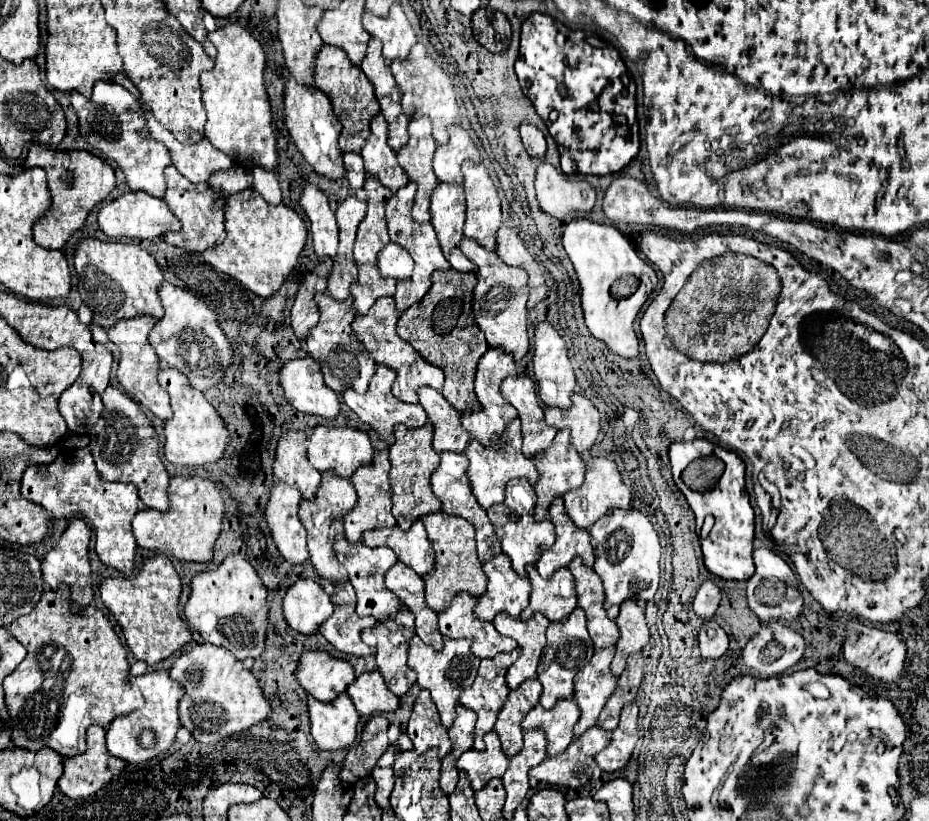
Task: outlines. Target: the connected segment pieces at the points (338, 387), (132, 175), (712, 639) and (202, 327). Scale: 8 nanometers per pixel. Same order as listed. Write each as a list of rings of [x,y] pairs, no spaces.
[[[317,293],[317,307],[321,311],[321,319],[319,323],[311,329],[311,335],[307,337],[307,349],[311,353],[311,357],[315,361],[321,363],[321,371],[325,377],[325,383],[335,391],[335,393],[343,393],[347,389],[355,389],[357,393],[365,393],[377,365],[373,363],[373,359],[369,357],[369,353],[365,351],[365,347],[361,345],[361,341],[355,337],[351,323],[353,323],[353,299],[345,299],[345,301],[335,301],[333,297],[325,295],[325,293]]]
[[[99,81],[93,89],[91,99],[79,93],[71,93],[71,105],[79,117],[79,129],[85,141],[103,155],[111,157],[121,167],[129,187],[133,191],[145,191],[161,199],[165,195],[163,169],[169,167],[173,161],[165,145],[159,145],[157,141],[151,141],[151,137],[145,135],[147,121],[137,97],[133,97],[123,85]]]
[[[705,621],[699,629],[699,651],[705,659],[719,659],[729,649],[727,633],[713,621]]]
[[[171,283],[161,285],[159,297],[161,297],[165,315],[161,321],[155,323],[149,335],[149,343],[157,351],[163,365],[181,369],[181,373],[187,375],[189,385],[193,385],[199,391],[207,391],[219,385],[231,365],[233,349],[225,333],[221,331],[215,313],[191,291],[175,287]]]

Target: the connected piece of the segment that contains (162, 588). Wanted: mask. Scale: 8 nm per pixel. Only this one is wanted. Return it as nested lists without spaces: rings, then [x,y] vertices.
[[[165,555],[147,559],[143,563],[143,569],[133,579],[105,579],[99,591],[103,605],[121,625],[135,659],[153,665],[167,659],[191,641],[191,631],[179,617],[181,579],[173,563]]]

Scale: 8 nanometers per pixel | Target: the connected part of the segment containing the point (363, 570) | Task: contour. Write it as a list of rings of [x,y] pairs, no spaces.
[[[333,521],[331,525],[331,531],[329,531],[329,541],[337,553],[337,561],[345,567],[347,575],[349,575],[349,581],[351,585],[355,587],[355,593],[357,593],[357,613],[359,615],[373,615],[377,621],[385,621],[385,617],[391,617],[393,611],[401,609],[401,601],[397,595],[393,595],[393,591],[387,589],[385,585],[385,573],[397,563],[397,555],[389,549],[389,547],[367,547],[363,543],[357,543],[357,545],[351,545],[347,539],[345,539],[345,533],[343,533],[343,521]]]

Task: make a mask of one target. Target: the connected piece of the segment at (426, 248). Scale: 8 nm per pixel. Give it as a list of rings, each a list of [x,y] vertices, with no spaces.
[[[409,181],[405,187],[401,187],[387,203],[387,225],[389,225],[389,235],[391,235],[391,241],[401,245],[403,249],[409,251],[409,255],[415,259],[415,271],[411,275],[411,287],[399,287],[399,291],[395,293],[395,303],[397,303],[397,309],[403,313],[405,309],[409,309],[413,303],[421,301],[421,297],[427,293],[429,285],[431,285],[431,275],[433,271],[441,269],[441,271],[447,271],[451,269],[449,261],[443,257],[441,253],[441,247],[439,247],[439,239],[437,239],[437,233],[433,229],[431,223],[417,223],[413,221],[411,217],[411,207],[413,207],[413,197],[415,197],[415,183]]]

